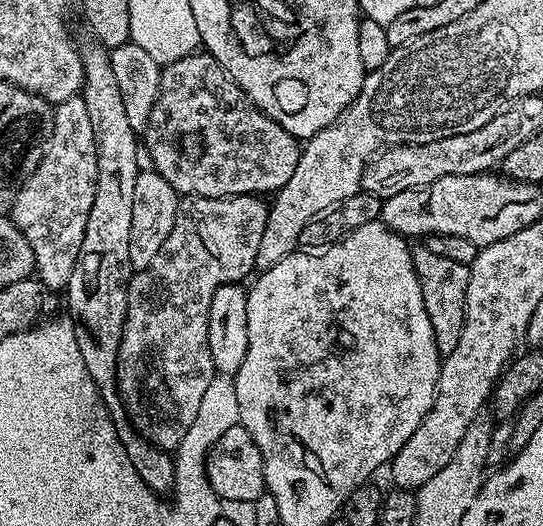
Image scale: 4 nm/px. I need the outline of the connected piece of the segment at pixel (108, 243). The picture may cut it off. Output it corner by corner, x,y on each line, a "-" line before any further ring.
101,45
94,46
81,51
83,86
79,92
79,98
87,105
87,114
91,116
91,129
95,129
97,184
95,185
95,201
92,202
91,213
87,217
87,229
83,233
83,245
79,249
79,257
75,261
75,269
71,273
71,281
67,288
70,311
68,314
73,320
75,337
79,341
79,353
83,353
83,365
87,365
87,373
91,373
91,381
95,381
95,389
99,389
105,408
113,419
115,433
119,437
123,449
127,449
127,457
131,457
131,465
135,465
135,473
139,473
139,477
143,477
143,481
151,490
158,493
169,493
172,492
175,481
174,456
168,450
156,447
151,441
144,439
134,429
126,416
121,391
117,387
119,345
123,341
127,293
131,278
129,242
131,241
131,209
134,207
135,177
139,170
139,164
137,164
139,135
138,132
137,135
133,132
133,123
129,120
130,107
123,105
123,93
119,93
119,81
115,81
115,69
111,69
109,51

